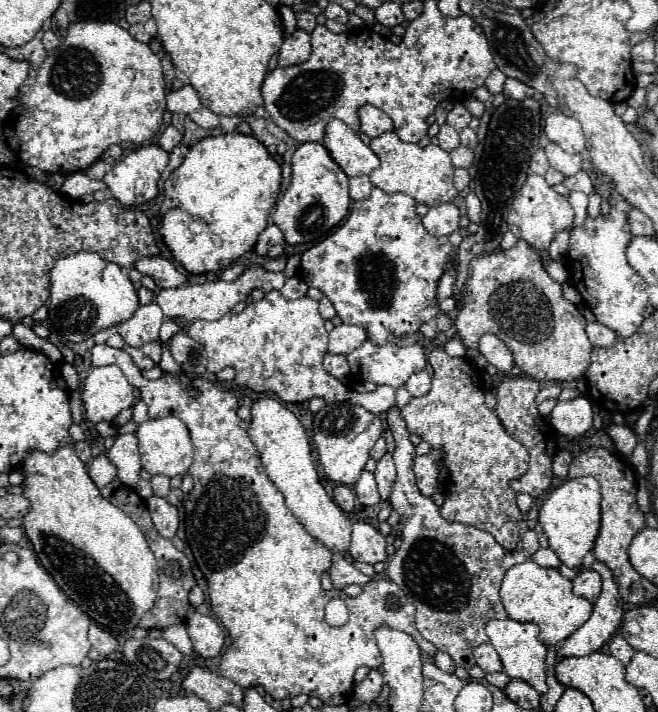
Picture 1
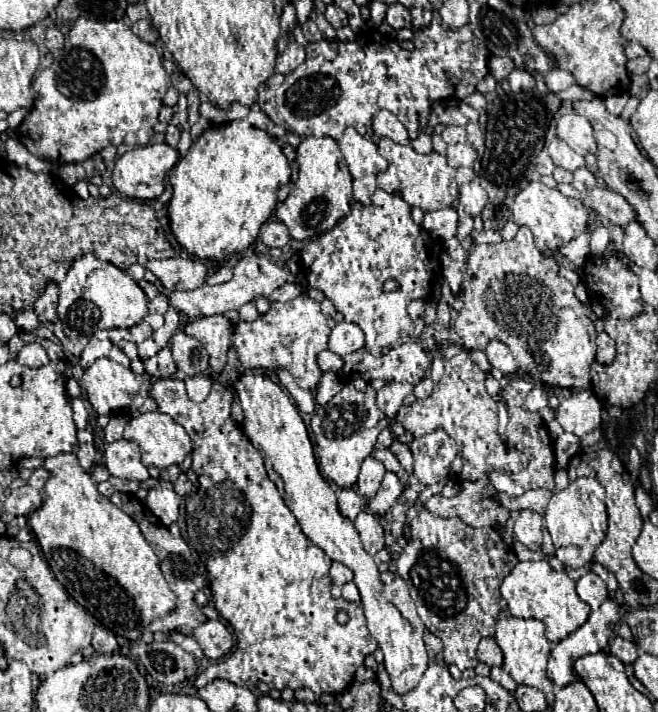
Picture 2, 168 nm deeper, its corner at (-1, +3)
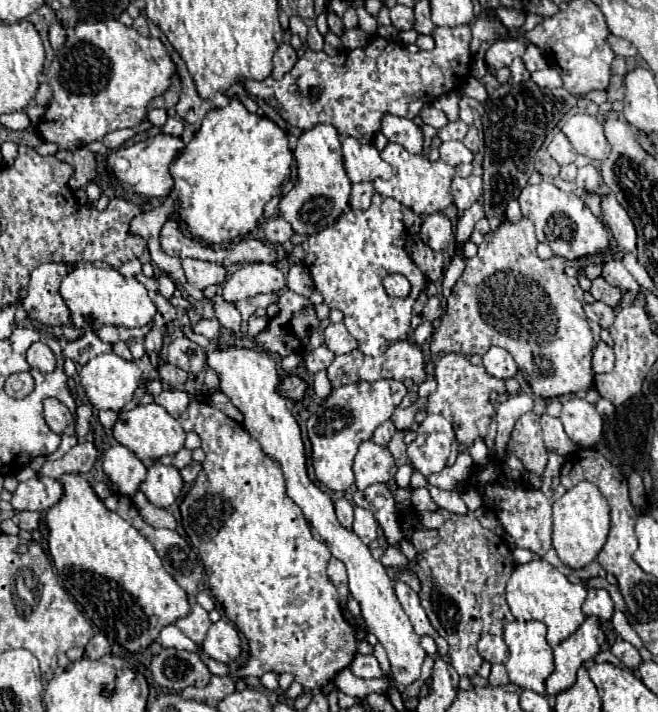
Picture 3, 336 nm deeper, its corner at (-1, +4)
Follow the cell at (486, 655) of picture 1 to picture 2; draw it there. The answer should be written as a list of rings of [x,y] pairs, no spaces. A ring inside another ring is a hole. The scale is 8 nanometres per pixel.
[[[484,638],[480,640],[480,646],[478,646],[478,660],[484,662],[486,666],[502,666],[502,652],[500,648],[496,646],[494,638]]]

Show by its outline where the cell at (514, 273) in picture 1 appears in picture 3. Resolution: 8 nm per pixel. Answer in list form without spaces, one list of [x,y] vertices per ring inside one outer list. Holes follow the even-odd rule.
[[[524,217],[514,225],[502,223],[494,235],[484,235],[484,243],[478,247],[478,255],[474,259],[466,259],[466,269],[448,297],[448,307],[440,327],[432,335],[430,351],[432,355],[484,355],[492,345],[498,345],[514,357],[518,369],[528,379],[534,395],[548,399],[588,391],[594,385],[594,373],[590,365],[594,339],[590,323],[582,313],[584,291],[580,289],[576,277],[568,277],[564,273],[562,257],[542,261],[536,255],[536,245],[538,241],[534,235],[534,227]]]

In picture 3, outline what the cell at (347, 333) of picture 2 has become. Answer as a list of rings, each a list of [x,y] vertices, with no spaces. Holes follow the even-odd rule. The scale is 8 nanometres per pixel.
[[[336,323],[336,325],[328,325],[324,329],[324,345],[334,351],[336,355],[344,355],[350,353],[358,347],[354,335],[346,329],[344,323]]]

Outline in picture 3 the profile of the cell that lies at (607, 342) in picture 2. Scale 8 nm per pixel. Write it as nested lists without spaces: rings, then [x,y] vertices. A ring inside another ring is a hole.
[[[600,341],[600,343],[594,347],[592,369],[594,369],[596,373],[608,373],[608,371],[612,371],[612,367],[614,367],[614,349],[612,349],[608,343]]]

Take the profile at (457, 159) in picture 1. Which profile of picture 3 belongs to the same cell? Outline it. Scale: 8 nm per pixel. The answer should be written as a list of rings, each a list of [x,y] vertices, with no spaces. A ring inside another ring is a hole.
[[[448,141],[440,145],[440,159],[454,167],[460,163],[472,163],[472,151],[466,149],[462,141]]]

